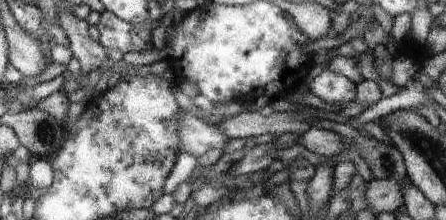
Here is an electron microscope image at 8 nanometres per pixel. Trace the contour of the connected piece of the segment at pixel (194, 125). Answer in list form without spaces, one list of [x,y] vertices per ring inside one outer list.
[[[185,111],[179,120],[179,137],[181,151],[189,152],[196,158],[212,149],[223,151],[229,142],[229,138],[222,132],[220,126],[204,123]]]

